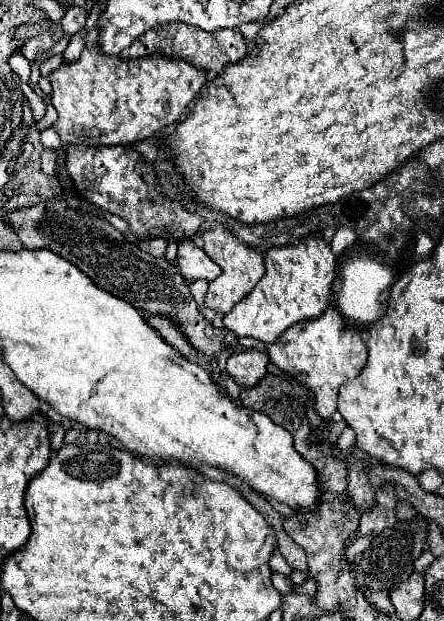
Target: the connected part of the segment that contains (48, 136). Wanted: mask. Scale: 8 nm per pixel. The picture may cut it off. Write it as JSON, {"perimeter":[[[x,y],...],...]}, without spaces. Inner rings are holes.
{"perimeter":[[[48,127],[48,129],[44,129],[42,133],[40,133],[40,141],[44,143],[44,147],[54,147],[54,149],[60,149],[64,143],[62,143],[62,139],[58,137],[58,133],[56,133],[56,129],[54,127]]]}

